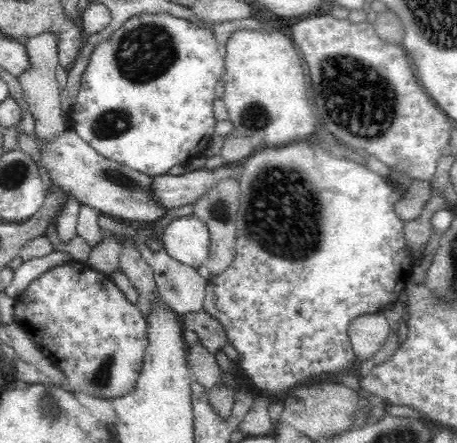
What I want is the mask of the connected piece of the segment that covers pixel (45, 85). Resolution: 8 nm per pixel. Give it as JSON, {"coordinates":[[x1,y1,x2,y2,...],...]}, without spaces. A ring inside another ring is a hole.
{"coordinates":[[52,30,39,33,35,37,31,37,25,44,27,59,29,59,29,67,25,72,19,74,21,77,22,88,26,90,26,96,30,102,30,122,32,127,37,129,39,136,50,138,53,134,63,130,65,122,61,118,61,102,59,101,59,84,56,78,58,53,56,33]]}

